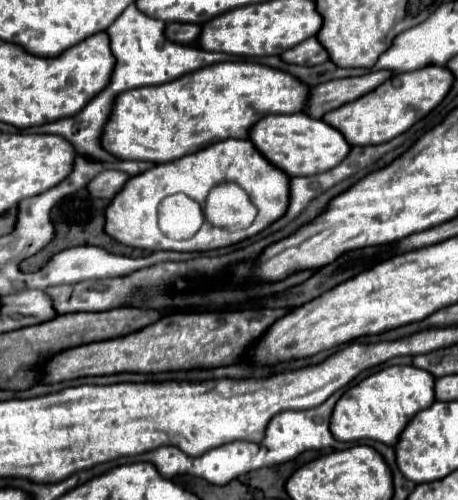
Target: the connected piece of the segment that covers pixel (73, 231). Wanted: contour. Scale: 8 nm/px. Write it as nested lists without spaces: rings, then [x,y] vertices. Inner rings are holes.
[[[80,190],[76,192],[74,196],[68,196],[64,198],[54,210],[52,210],[52,222],[56,226],[56,236],[54,240],[42,250],[38,252],[36,256],[23,261],[20,264],[20,269],[23,272],[34,272],[41,268],[54,254],[62,252],[68,248],[68,240],[70,240],[70,246],[80,246],[80,244],[94,244],[94,246],[102,246],[106,248],[108,252],[113,252],[125,256],[140,256],[149,255],[151,252],[149,250],[135,249],[130,246],[116,242],[114,238],[110,238],[106,232],[104,232],[104,212],[108,208],[108,200],[100,200],[100,198],[92,198],[88,194],[88,190]]]

